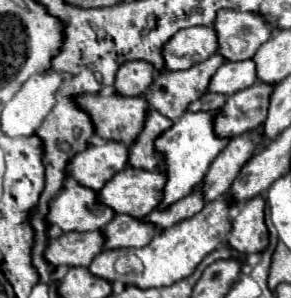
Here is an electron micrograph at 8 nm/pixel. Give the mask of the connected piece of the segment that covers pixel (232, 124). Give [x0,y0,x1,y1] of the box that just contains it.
[216,82,274,138]

